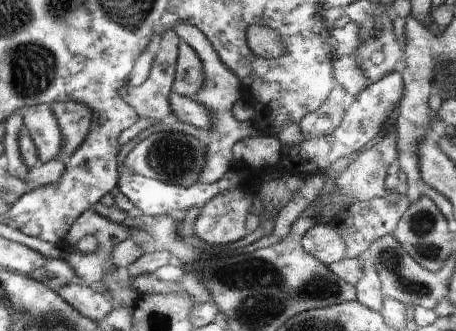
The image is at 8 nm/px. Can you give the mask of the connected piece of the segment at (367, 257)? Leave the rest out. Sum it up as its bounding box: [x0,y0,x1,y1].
[356,252,385,313]

